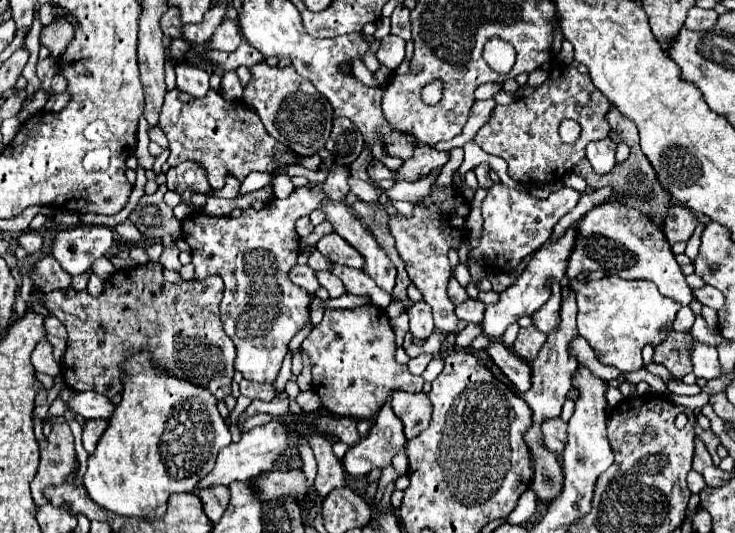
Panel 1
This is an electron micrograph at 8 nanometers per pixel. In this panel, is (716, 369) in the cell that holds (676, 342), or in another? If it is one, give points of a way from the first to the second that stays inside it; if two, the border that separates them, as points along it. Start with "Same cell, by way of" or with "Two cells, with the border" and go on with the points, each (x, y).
Two cells, with the border (693, 372), (693, 364), (691, 363), (690, 354), (691, 349), (694, 348), (695, 341)

